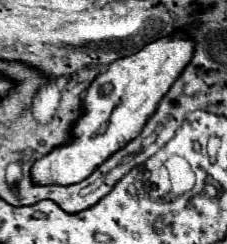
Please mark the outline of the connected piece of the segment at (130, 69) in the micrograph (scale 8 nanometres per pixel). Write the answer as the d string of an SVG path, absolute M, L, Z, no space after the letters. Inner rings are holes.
M165 36L149 42L137 54L115 60L107 72L101 72L91 82L89 90L85 92L85 114L73 126L75 140L39 158L31 168L33 180L37 184L73 184L85 180L115 150L125 146L141 132L147 118L155 112L159 100L189 64L191 52L195 52L195 48L191 48L191 40L187 40L187 36Z

